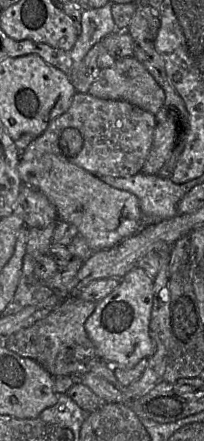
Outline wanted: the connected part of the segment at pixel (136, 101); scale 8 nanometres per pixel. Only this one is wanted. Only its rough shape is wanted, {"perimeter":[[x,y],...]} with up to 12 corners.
{"perimeter":[[134,56],[100,69],[87,93],[154,115],[163,90]]}

